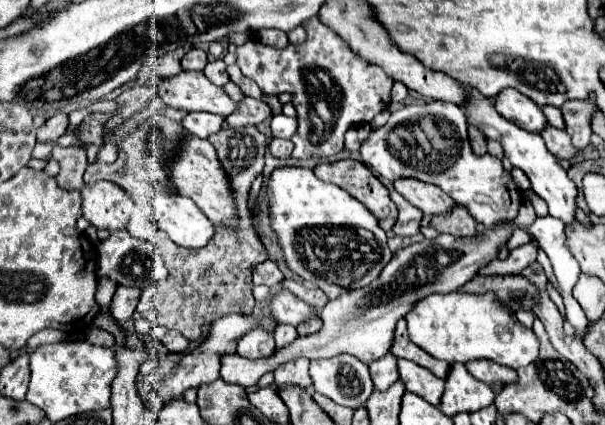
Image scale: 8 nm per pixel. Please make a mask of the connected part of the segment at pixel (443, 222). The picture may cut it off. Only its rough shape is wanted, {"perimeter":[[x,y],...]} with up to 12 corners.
{"perimeter":[[465,207],[443,217],[425,215],[421,225],[475,239],[477,223]]}

